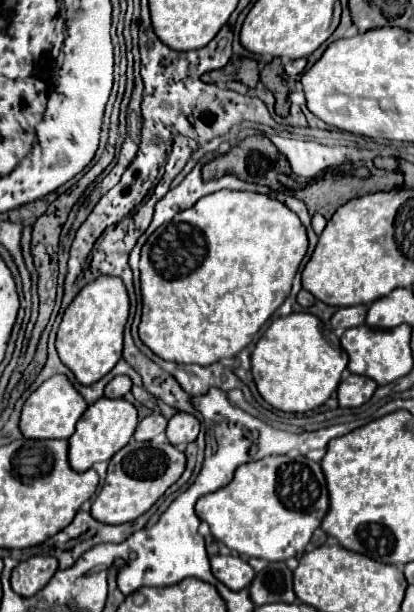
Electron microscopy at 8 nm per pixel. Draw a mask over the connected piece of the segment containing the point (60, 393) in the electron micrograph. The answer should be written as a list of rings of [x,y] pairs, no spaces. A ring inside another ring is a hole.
[[[57,374],[49,380],[45,380],[31,396],[25,400],[23,410],[21,410],[21,420],[19,420],[19,430],[23,438],[33,438],[33,440],[47,440],[47,438],[69,438],[75,432],[75,424],[85,412],[87,404],[81,398],[81,394],[73,388],[73,384],[67,380],[67,376]]]

